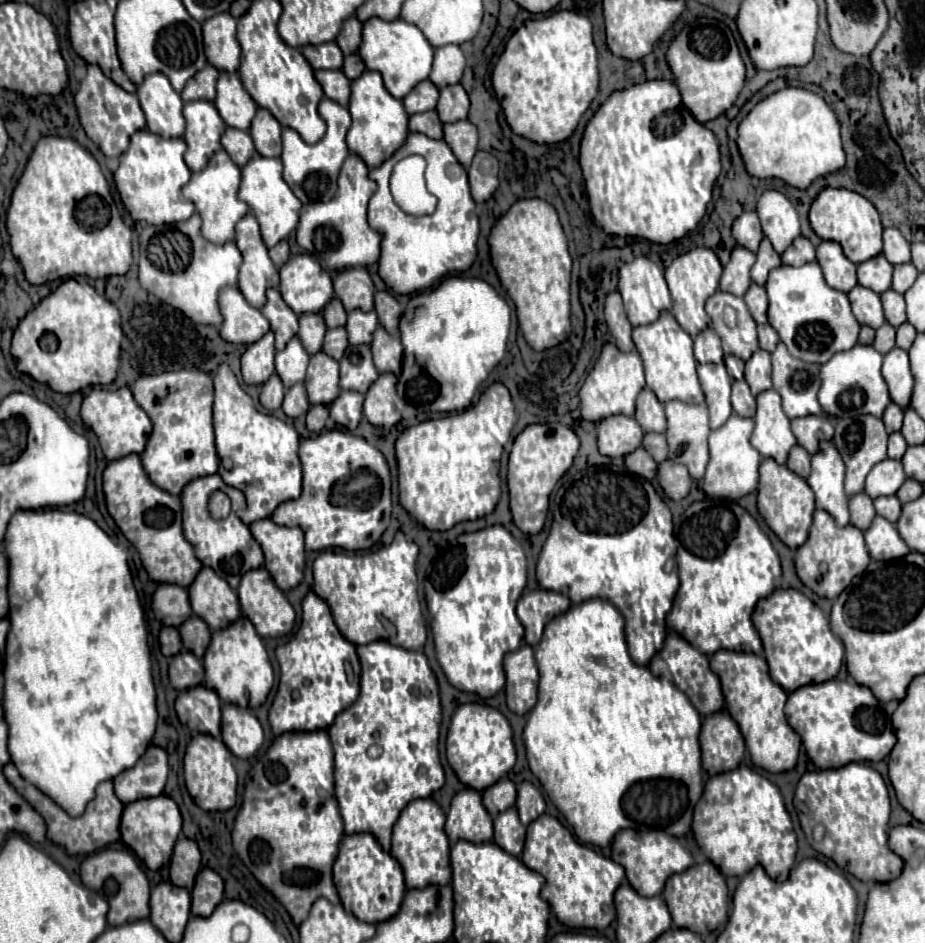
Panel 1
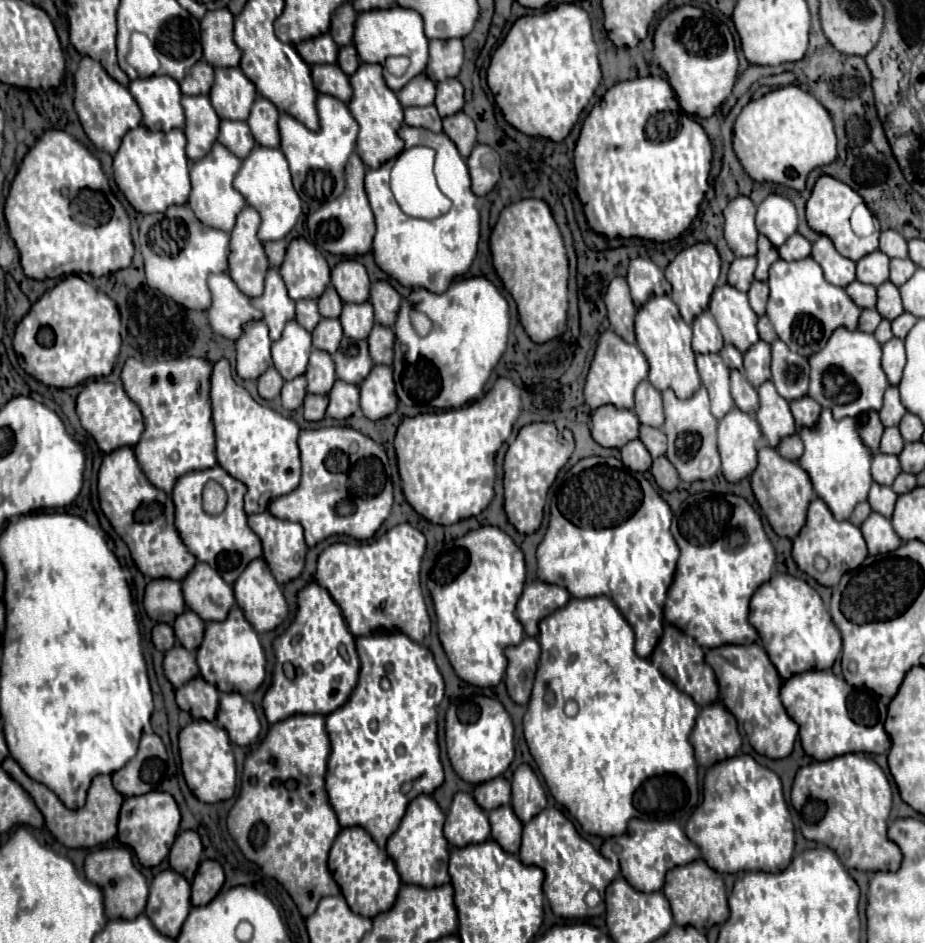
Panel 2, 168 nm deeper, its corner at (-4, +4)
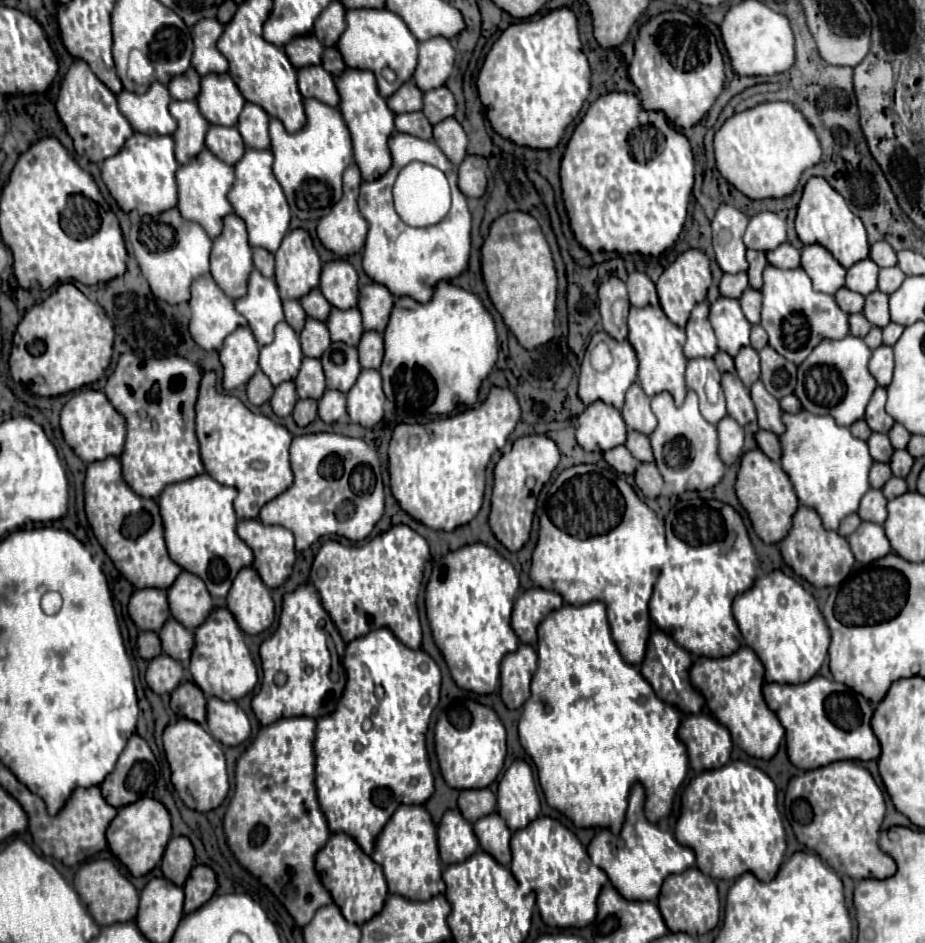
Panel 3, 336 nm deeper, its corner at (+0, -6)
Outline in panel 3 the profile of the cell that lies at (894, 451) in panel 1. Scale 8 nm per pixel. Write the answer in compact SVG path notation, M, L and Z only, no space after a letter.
M872 432L872 436L868 438L868 446L870 446L870 456L876 460L876 462L884 462L888 464L892 454L894 454L894 448L890 444L890 438L886 434L878 434L878 432Z

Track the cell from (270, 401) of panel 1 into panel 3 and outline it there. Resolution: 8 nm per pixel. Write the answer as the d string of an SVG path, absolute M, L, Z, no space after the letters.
M258 370L258 374L254 374L254 378L250 378L246 394L254 406L262 406L262 404L270 402L272 394L274 394L274 386L272 386L270 378L266 378L266 374L262 374L262 370Z

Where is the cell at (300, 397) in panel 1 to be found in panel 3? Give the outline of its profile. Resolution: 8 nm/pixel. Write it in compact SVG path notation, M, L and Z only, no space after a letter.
M284 382L282 386L278 386L274 390L274 396L272 396L270 404L272 404L274 414L280 416L280 418L284 418L284 416L292 414L296 400L298 400L298 394L296 394L294 382Z

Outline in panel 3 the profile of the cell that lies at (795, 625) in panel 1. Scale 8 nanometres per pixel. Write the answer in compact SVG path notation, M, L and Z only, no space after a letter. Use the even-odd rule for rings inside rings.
M774 570L734 600L734 618L744 642L758 654L766 668L766 682L802 684L814 678L828 656L830 632L812 594L794 578ZM780 598L786 602L782 604Z

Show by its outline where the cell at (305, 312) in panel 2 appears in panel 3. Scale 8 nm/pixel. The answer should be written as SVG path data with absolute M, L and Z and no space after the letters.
M284 300L284 314L286 314L286 322L294 328L296 334L300 334L306 324L306 312L300 306L300 302L298 300L294 300L294 302Z

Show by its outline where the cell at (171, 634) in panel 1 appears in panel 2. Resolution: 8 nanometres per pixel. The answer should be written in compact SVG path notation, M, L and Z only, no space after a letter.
M156 624L152 628L152 642L154 642L156 650L160 650L160 652L170 650L174 646L174 642L176 642L172 626L168 626L168 624Z

